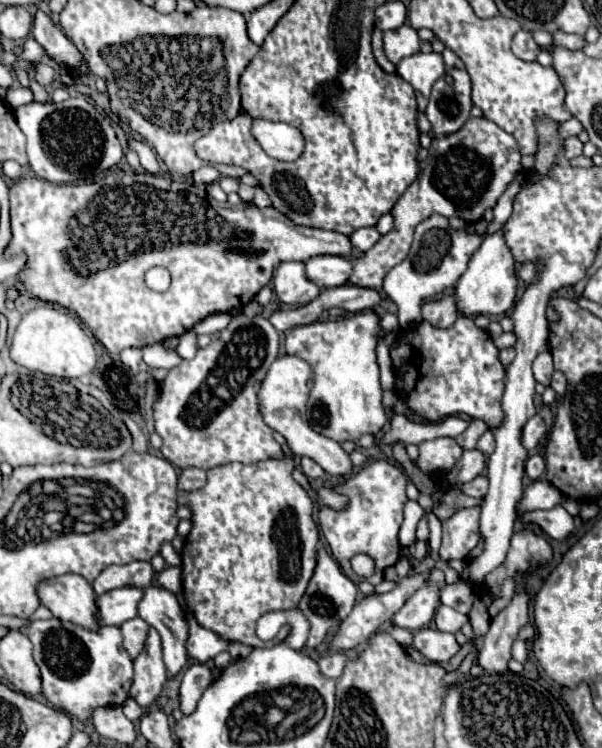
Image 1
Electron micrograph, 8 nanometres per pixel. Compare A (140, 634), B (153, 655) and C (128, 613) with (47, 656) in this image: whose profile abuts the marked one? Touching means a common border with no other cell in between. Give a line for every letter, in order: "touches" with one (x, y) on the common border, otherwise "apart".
A: touches (123, 646)
B: touches (132, 678)
C: touches (110, 625)

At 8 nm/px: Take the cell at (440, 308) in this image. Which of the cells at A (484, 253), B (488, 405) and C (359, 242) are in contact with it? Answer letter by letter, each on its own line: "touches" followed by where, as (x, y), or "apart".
A: touches (455, 302)
B: touches (439, 326)
C: apart

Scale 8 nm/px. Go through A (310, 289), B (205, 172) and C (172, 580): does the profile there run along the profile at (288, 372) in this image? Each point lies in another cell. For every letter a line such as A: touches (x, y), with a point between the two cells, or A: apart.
A: apart
B: apart
C: apart

